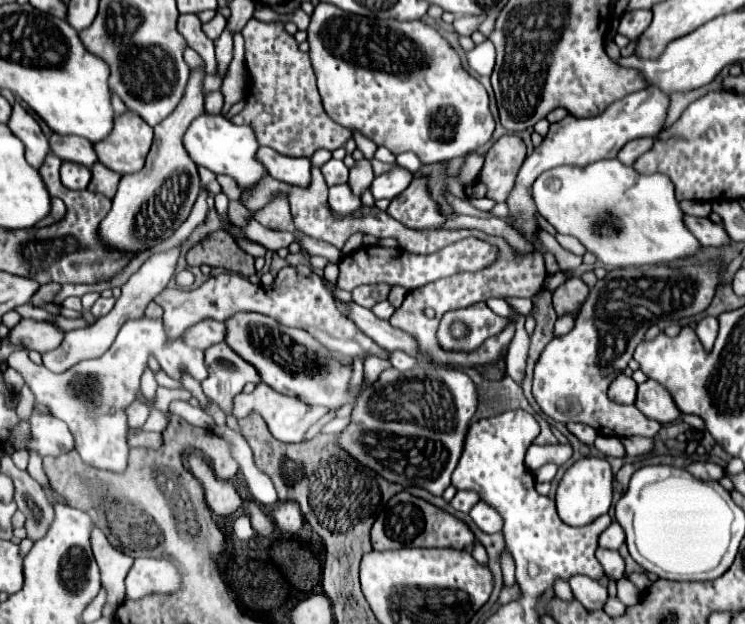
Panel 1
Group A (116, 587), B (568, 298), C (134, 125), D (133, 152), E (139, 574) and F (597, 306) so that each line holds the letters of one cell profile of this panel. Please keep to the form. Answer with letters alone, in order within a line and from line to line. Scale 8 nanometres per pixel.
A
B
C D
E
F

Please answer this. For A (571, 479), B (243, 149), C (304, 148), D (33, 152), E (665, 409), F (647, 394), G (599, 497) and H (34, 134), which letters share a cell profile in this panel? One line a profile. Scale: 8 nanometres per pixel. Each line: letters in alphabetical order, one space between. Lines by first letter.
A G
B
C
D H
E F

